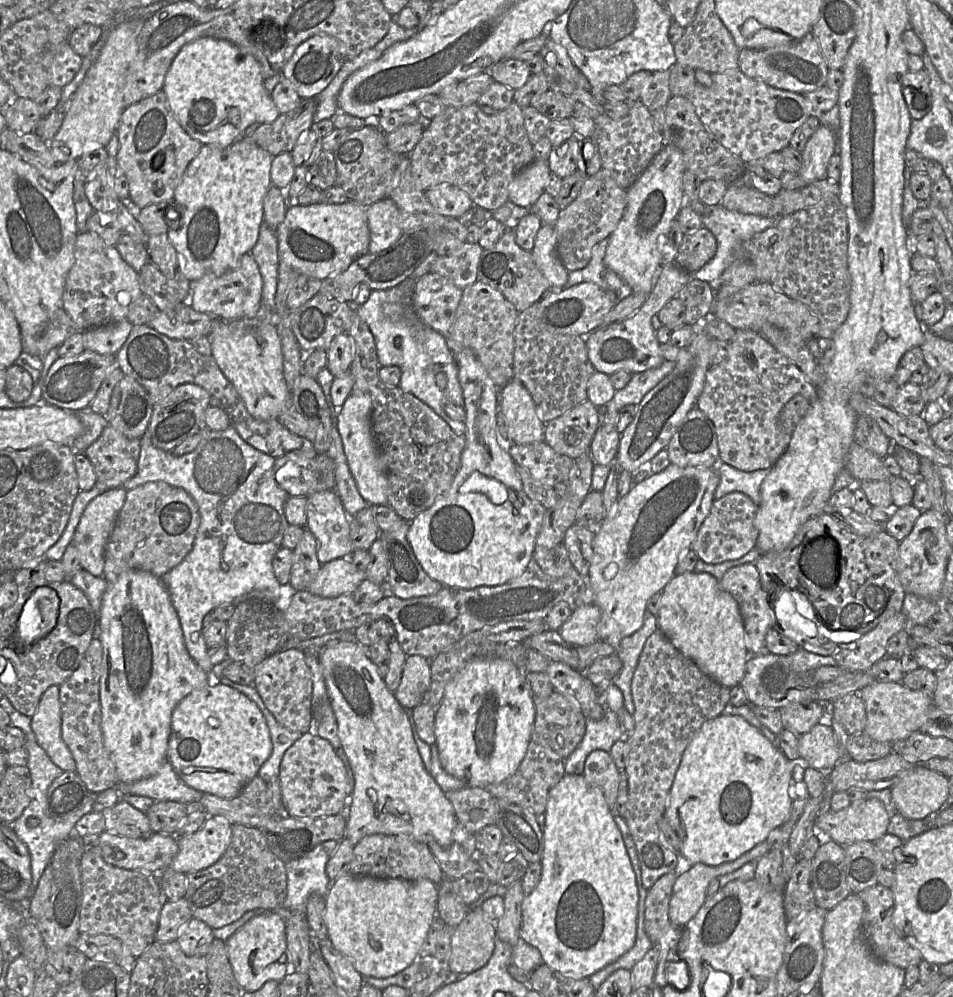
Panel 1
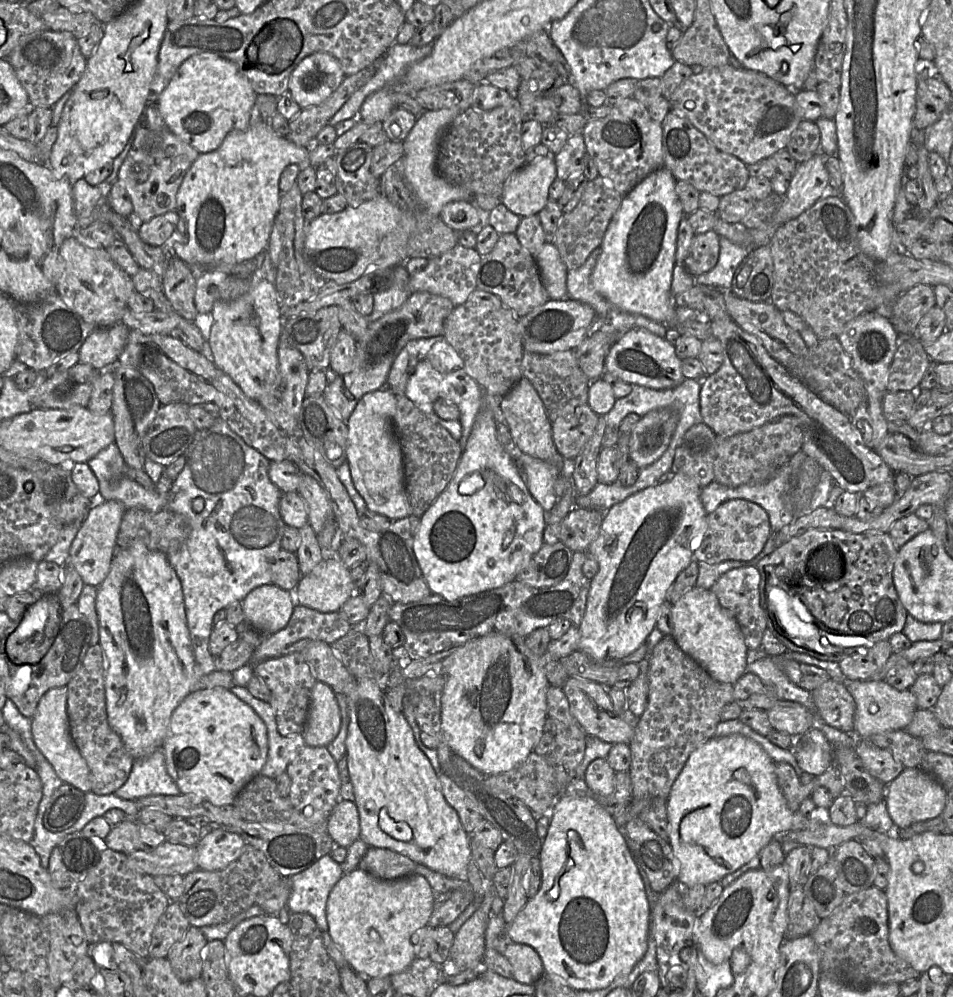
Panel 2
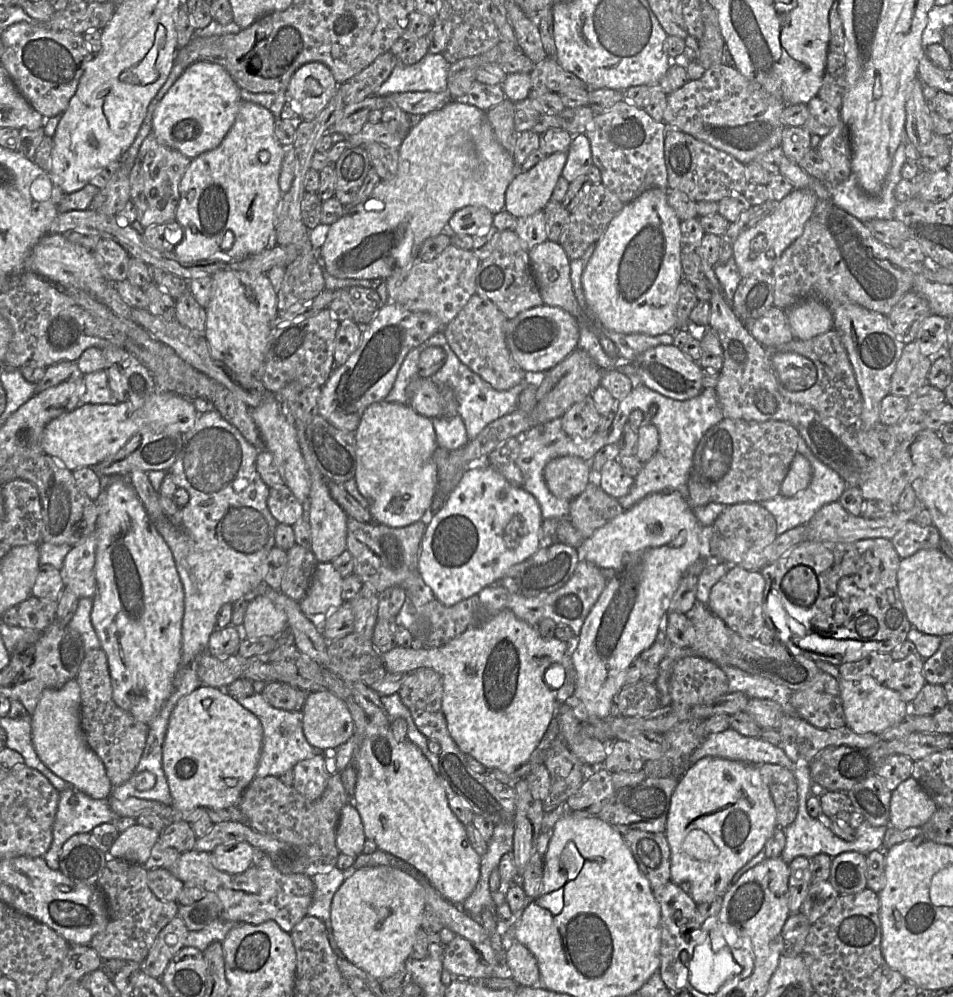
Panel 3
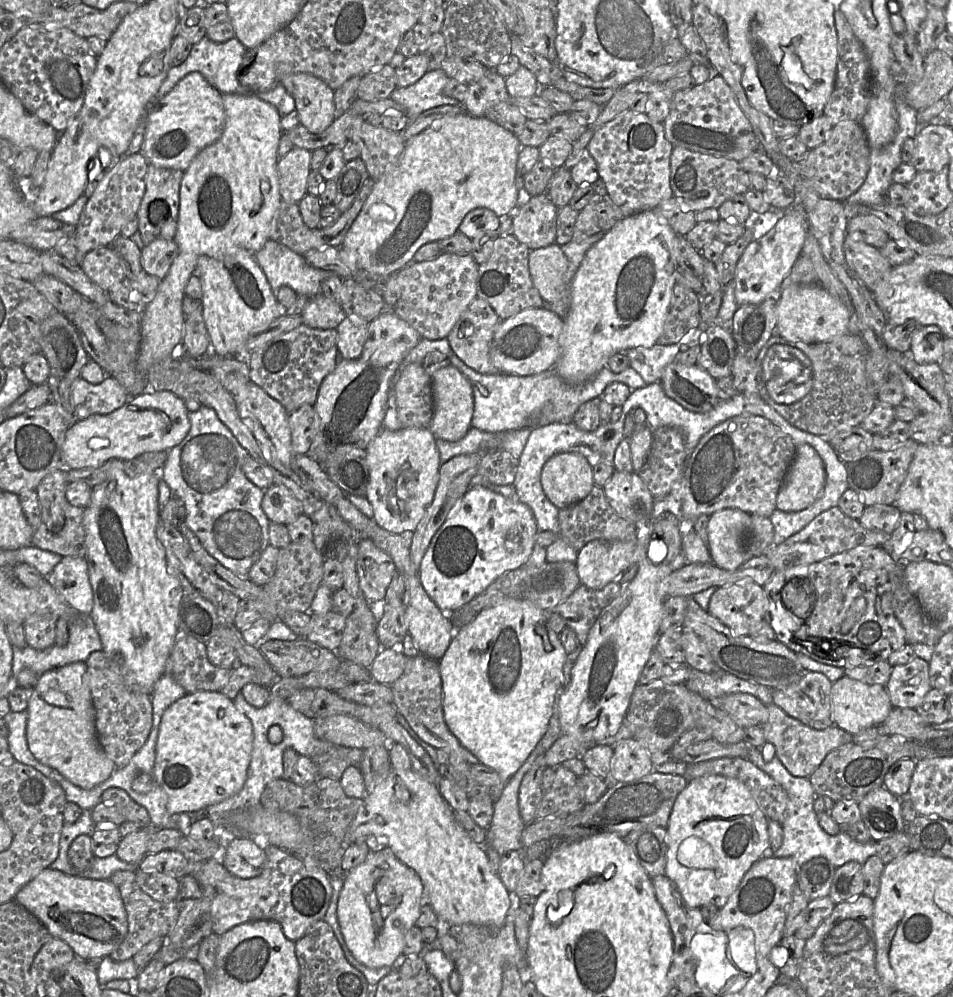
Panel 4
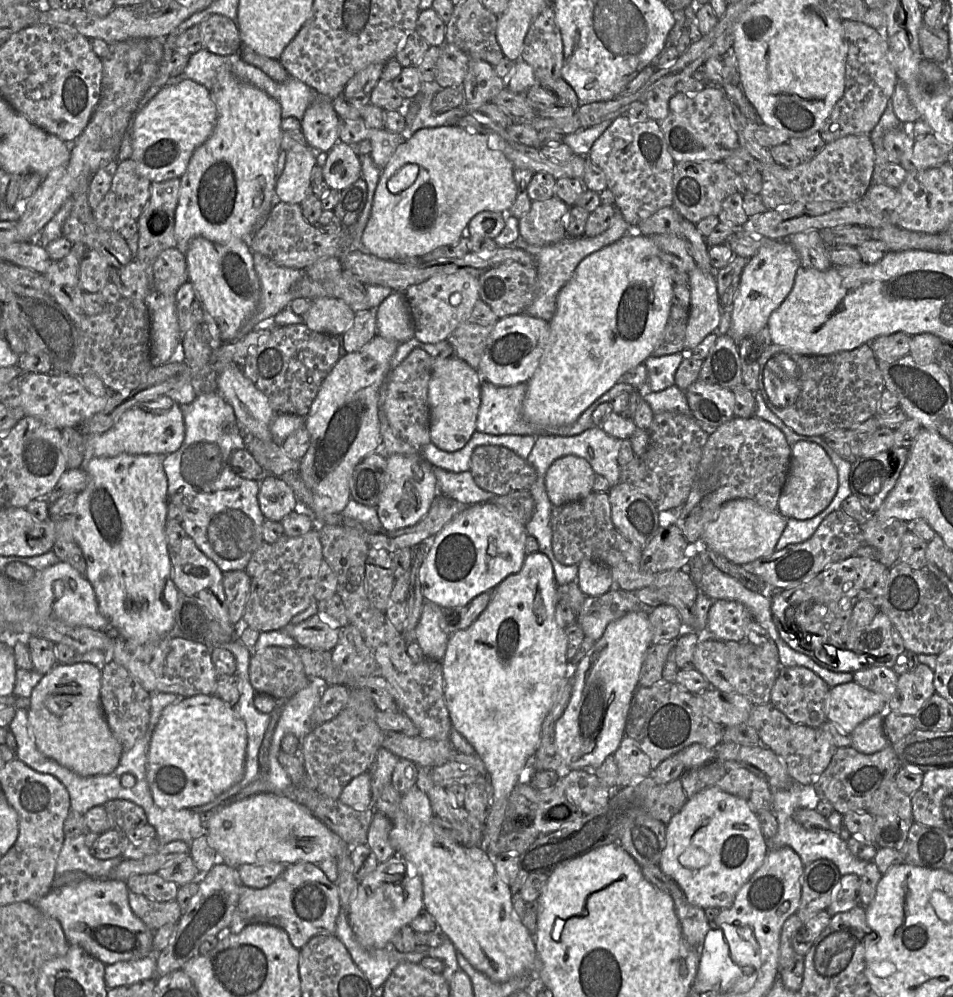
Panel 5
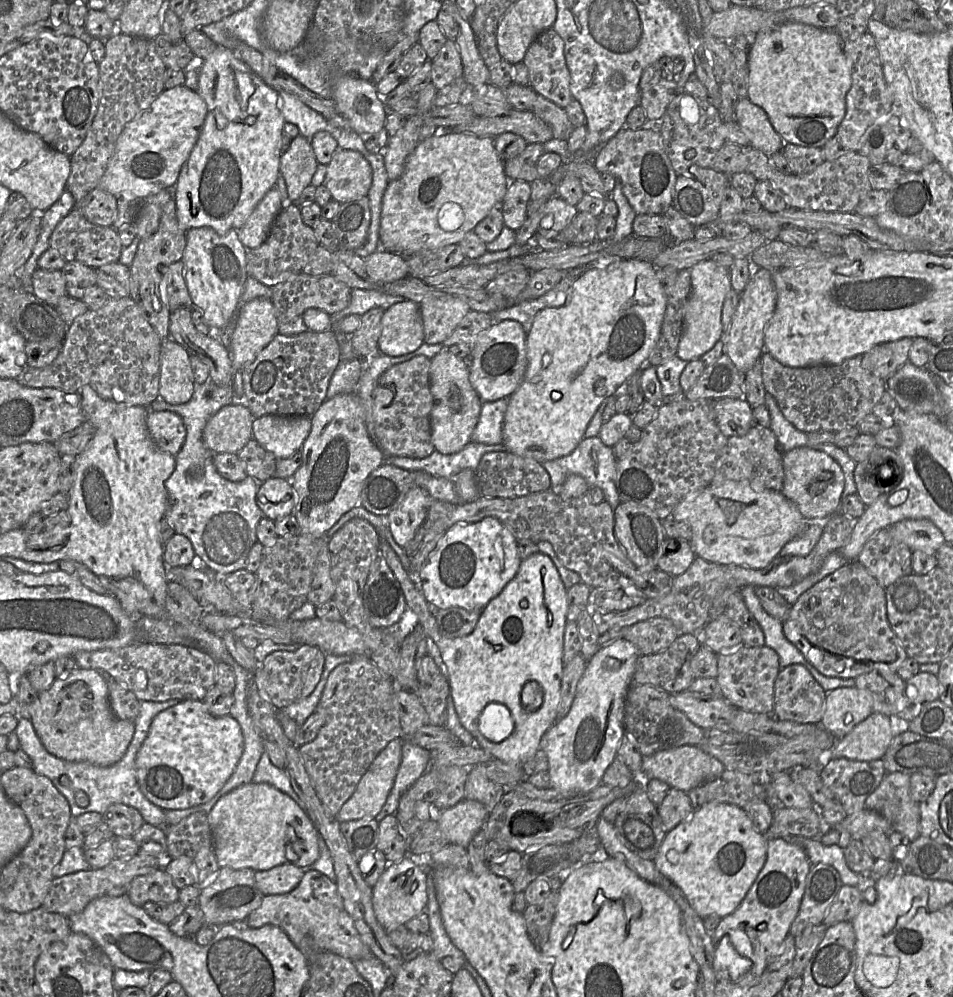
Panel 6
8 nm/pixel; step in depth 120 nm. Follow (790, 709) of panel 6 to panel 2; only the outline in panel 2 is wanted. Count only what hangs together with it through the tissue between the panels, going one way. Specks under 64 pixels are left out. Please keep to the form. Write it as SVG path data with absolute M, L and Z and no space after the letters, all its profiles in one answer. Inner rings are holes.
M829 679L811 691L816 712L828 725L852 734L856 704L842 681Z

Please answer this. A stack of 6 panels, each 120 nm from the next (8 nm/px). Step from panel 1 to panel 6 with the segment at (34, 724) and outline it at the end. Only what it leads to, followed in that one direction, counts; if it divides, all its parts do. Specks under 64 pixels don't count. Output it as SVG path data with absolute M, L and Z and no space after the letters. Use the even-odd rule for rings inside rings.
M76 667L65 679L56 678L52 686L38 694L30 706L30 720L46 750L67 761L86 761L108 767L120 761L135 732L135 722L114 716L109 705L109 690L106 679L95 669Z

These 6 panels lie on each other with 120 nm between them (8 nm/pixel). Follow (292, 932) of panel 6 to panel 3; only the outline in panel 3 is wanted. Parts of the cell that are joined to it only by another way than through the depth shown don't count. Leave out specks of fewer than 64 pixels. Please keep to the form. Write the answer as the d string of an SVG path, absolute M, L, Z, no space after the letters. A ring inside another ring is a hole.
M196 850L180 853L177 861L167 870L184 884L194 884L214 893L221 903L220 918L234 923L253 925L273 920L289 934L308 915L307 910L314 893L314 883L310 876L283 874L263 853L258 853L253 865L241 874L228 874L216 869L209 852Z

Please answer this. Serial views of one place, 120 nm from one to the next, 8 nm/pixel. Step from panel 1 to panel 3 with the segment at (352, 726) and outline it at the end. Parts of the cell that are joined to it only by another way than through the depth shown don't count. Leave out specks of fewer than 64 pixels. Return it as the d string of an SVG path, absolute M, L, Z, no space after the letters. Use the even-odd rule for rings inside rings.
M370 722L367 726L357 756L356 784L351 804L361 817L366 839L375 842L378 850L412 865L452 904L462 904L472 894L480 877L481 857L473 849L465 826L451 810L428 759L408 739L397 741L390 725L379 727Z

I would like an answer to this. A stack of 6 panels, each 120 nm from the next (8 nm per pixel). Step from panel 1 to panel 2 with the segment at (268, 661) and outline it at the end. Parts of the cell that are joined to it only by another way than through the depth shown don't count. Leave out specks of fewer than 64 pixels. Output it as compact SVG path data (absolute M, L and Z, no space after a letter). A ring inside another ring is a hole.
M293 652L264 660L254 665L254 674L265 682L271 691L270 706L273 708L278 732L282 736L303 733L308 716L311 692L317 682L301 652Z

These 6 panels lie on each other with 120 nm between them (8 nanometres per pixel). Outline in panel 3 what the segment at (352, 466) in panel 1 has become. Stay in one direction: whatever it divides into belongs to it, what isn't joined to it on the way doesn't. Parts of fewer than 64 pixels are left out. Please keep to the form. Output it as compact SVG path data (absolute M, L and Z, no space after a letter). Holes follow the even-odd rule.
M386 400L374 402L364 410L355 439L357 467L354 480L358 491L369 503L368 511L373 522L399 528L423 519L438 485L437 466L433 459L438 443L431 418L420 415L409 404Z

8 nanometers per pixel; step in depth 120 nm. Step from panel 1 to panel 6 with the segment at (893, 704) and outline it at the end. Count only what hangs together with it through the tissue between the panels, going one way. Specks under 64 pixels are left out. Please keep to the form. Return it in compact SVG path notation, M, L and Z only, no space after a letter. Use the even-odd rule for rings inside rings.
M855 686L841 687L827 692L820 724L837 738L842 738L873 712L869 694Z

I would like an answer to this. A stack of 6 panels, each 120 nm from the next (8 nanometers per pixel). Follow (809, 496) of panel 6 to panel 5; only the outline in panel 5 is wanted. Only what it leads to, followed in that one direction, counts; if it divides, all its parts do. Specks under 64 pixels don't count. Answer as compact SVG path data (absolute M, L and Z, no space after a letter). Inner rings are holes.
M798 441L791 446L791 463L778 501L778 512L787 519L807 520L821 513L838 489L838 473L826 451L817 443Z

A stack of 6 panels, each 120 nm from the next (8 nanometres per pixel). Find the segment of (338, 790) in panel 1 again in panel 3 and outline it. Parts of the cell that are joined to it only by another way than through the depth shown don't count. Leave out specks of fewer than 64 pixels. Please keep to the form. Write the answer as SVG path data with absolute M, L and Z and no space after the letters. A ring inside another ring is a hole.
M323 754L300 761L292 770L292 786L308 801L314 801L323 794L331 776L326 770L326 757Z

